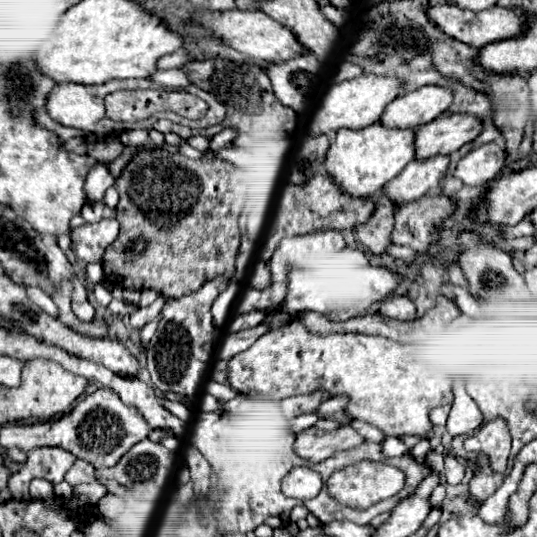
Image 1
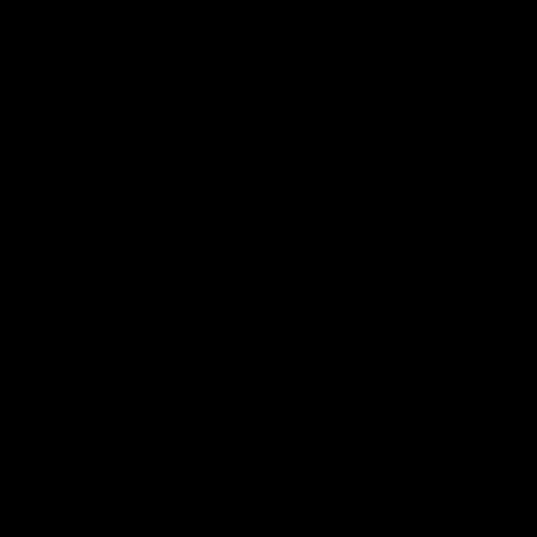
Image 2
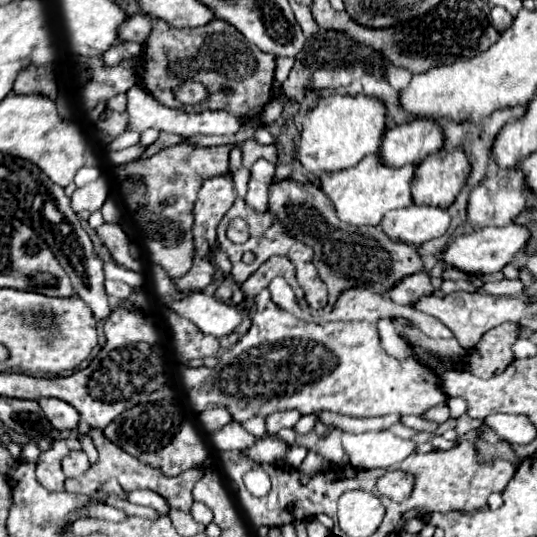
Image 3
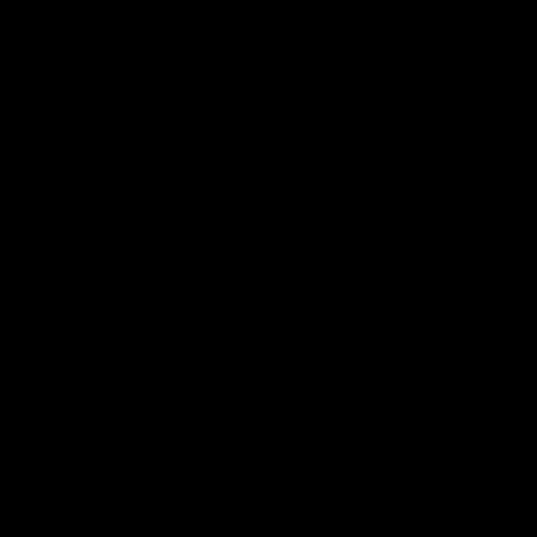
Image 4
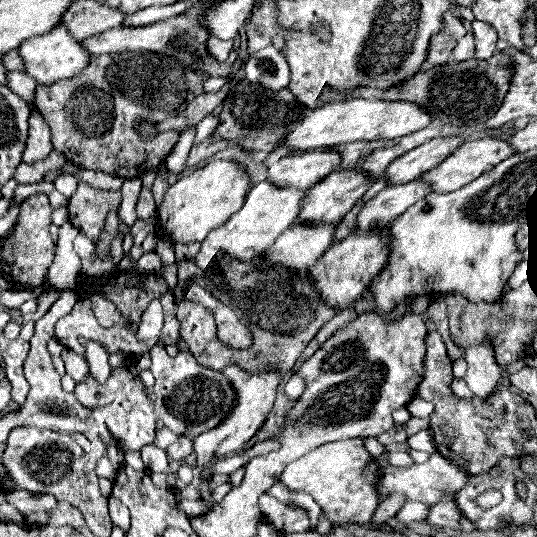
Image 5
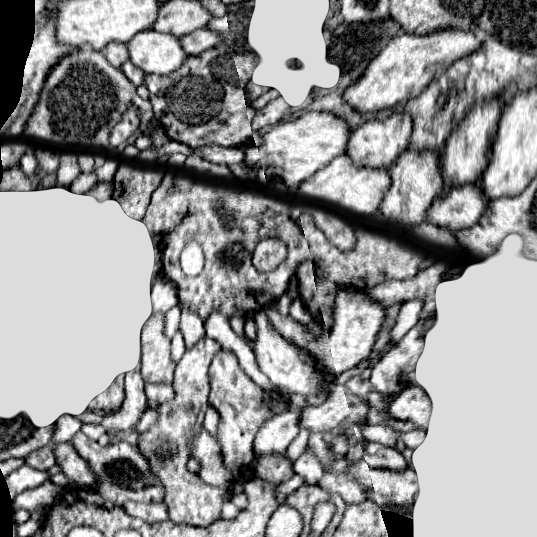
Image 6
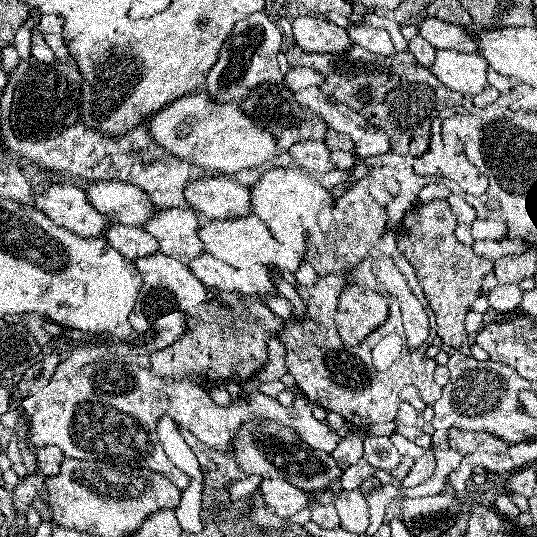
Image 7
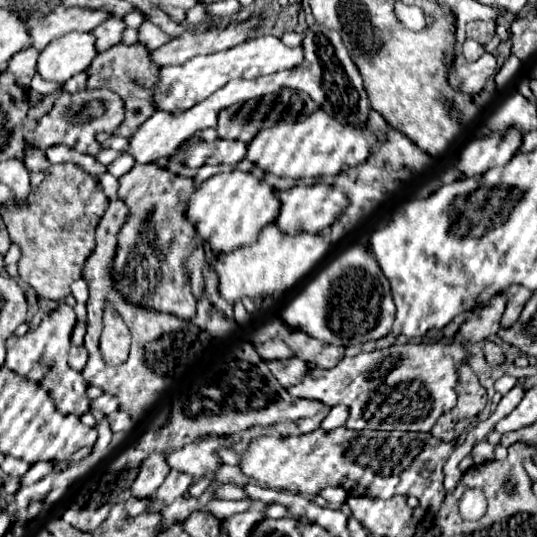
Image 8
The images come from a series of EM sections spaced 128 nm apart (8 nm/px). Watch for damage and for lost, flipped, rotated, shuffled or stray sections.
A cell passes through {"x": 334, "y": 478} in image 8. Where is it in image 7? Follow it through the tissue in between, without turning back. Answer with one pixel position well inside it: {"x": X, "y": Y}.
{"x": 102, "y": 499}

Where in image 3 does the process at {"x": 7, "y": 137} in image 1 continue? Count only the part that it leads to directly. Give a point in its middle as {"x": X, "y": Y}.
{"x": 24, "y": 125}

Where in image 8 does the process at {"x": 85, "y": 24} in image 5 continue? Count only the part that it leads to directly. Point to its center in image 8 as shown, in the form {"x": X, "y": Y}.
{"x": 62, "y": 20}

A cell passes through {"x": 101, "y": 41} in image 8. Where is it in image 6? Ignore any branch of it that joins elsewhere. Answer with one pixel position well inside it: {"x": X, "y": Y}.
{"x": 206, "y": 39}

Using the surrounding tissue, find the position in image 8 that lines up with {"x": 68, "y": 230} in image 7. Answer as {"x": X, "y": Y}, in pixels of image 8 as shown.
{"x": 456, "y": 184}

